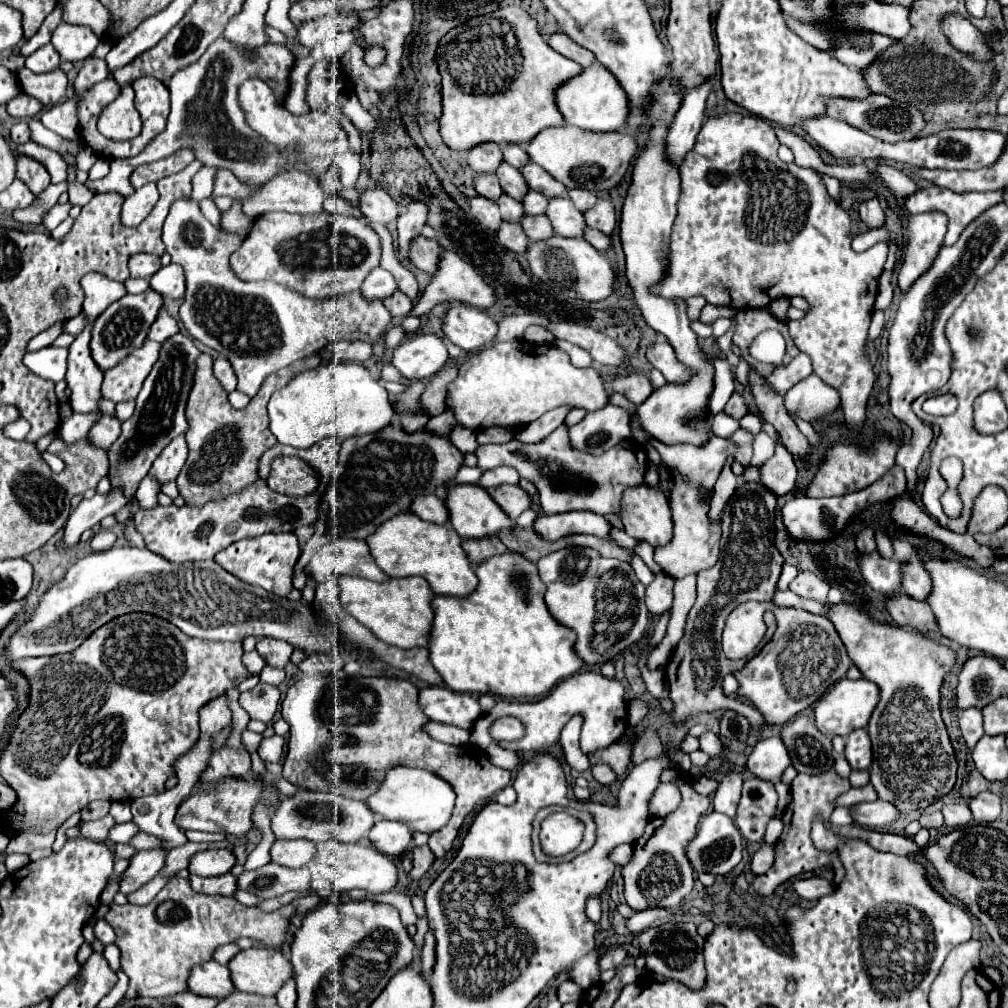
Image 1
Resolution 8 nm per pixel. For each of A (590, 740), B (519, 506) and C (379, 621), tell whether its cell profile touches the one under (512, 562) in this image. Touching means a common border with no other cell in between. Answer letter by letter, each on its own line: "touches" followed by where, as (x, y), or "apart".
A: touches (544, 695)
B: apart
C: touches (432, 620)

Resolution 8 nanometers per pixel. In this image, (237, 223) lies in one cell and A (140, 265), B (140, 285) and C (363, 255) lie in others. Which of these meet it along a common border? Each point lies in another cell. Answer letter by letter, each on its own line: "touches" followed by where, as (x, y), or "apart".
A: apart
B: apart
C: touches (250, 229)

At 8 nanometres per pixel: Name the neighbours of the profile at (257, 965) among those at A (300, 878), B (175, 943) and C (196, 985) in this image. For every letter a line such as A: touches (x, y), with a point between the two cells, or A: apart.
A: apart
B: touches (268, 946)
C: touches (230, 977)

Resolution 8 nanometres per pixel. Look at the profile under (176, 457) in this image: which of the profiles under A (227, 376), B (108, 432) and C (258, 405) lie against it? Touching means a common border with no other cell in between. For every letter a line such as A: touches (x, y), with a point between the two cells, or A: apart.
A: apart
B: apart
C: touches (187, 456)

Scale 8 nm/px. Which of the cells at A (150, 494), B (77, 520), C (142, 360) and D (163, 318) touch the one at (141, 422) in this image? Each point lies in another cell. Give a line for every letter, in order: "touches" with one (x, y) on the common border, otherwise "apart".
A: touches (139, 484)
B: touches (122, 492)
C: touches (149, 371)
D: touches (171, 335)

